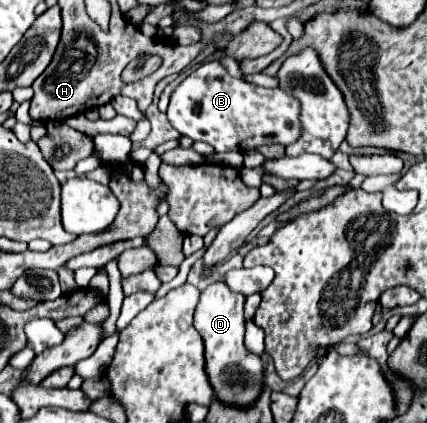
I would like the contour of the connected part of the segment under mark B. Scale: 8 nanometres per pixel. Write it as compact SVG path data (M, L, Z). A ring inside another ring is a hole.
M207 61L185 77L171 93L169 123L193 141L209 143L217 153L257 149L261 145L295 143L301 135L299 103L281 89L265 89L235 79L219 61Z

